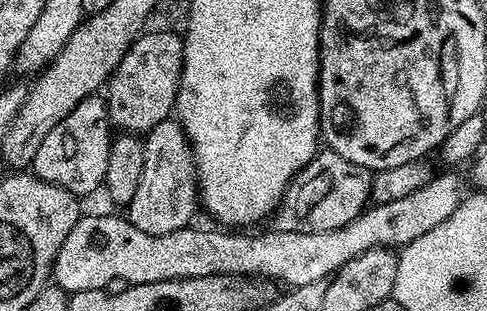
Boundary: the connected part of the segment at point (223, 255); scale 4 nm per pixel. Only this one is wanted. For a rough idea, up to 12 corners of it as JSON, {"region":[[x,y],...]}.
{"region":[[456,171],[347,226],[143,234],[124,215],[71,226],[52,283],[70,294],[196,276],[327,278],[447,222]]}

